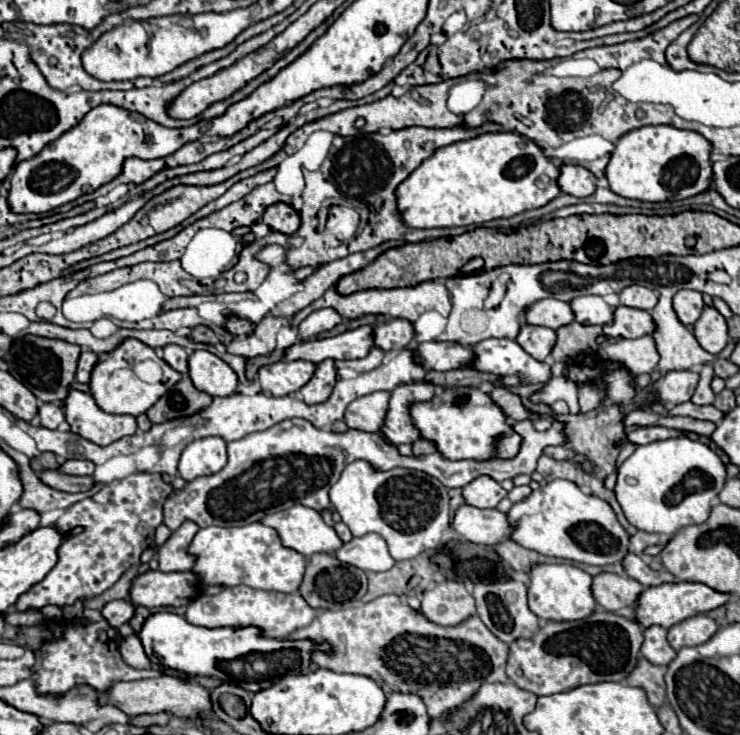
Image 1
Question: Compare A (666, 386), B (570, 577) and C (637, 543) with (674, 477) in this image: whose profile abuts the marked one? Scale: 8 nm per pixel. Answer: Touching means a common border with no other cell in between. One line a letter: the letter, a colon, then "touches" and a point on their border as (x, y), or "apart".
A: apart
B: apart
C: touches (652, 532)

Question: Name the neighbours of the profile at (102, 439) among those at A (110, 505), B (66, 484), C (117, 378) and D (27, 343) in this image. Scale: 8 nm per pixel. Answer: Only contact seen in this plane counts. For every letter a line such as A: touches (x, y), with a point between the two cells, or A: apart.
A: apart
B: apart
C: touches (107, 411)
D: touches (67, 396)

